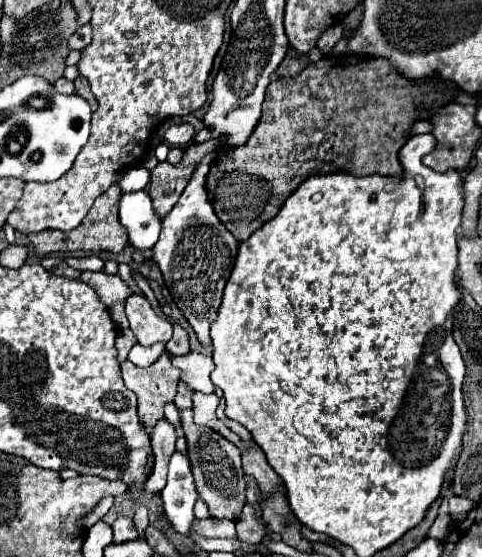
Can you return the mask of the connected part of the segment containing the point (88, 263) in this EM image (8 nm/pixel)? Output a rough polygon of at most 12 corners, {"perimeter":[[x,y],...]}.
{"perimeter":[[98,256],[66,258],[68,266],[76,270],[100,272],[104,262]]}

